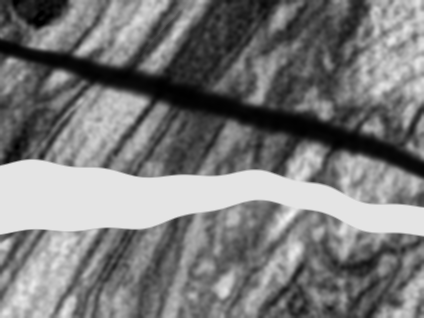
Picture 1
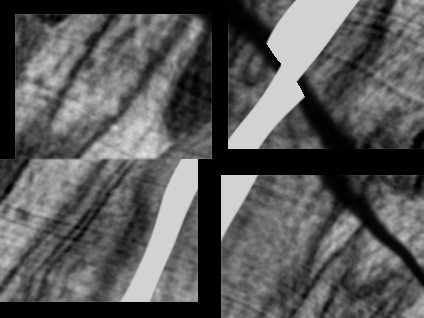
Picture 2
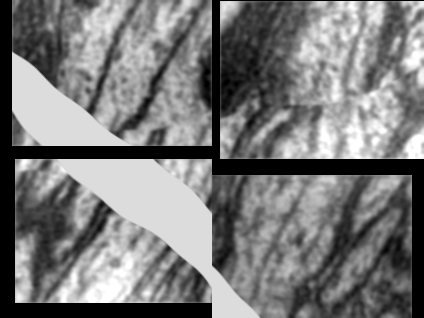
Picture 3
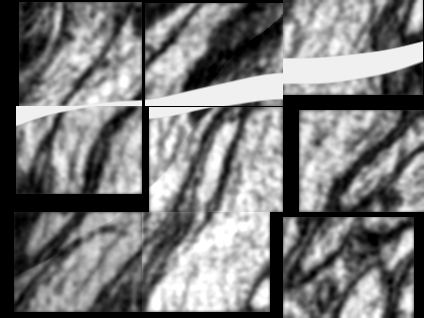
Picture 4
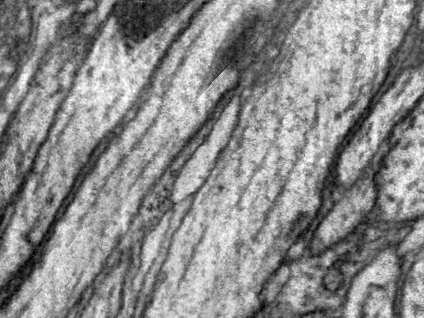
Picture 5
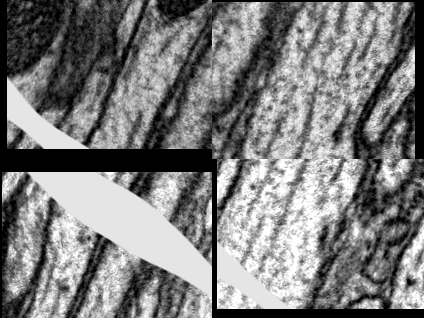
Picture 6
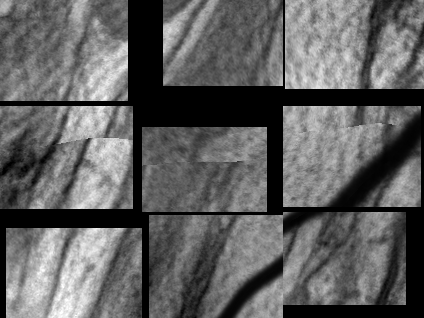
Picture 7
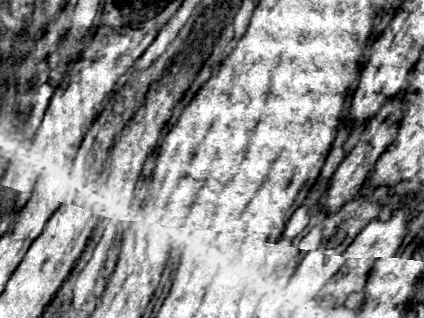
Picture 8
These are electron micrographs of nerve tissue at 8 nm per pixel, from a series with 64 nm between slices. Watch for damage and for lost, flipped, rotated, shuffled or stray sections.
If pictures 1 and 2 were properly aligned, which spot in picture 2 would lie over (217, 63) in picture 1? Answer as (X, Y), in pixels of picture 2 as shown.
(233, 41)

